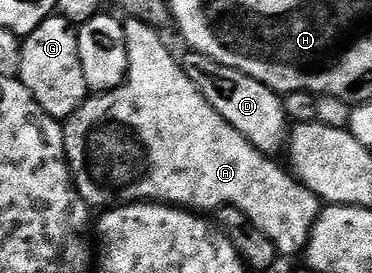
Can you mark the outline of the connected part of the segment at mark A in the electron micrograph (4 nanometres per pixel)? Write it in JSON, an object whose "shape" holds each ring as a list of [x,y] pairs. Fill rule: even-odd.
{"shape":[[[126,17],[127,76],[119,88],[86,98],[83,105],[64,119],[65,144],[70,171],[79,196],[97,212],[131,202],[160,202],[194,212],[216,212],[220,206],[234,206],[275,244],[278,255],[300,255],[309,243],[313,225],[323,209],[320,198],[298,182],[284,165],[259,152],[191,84],[184,65],[169,51],[156,26]]]}

